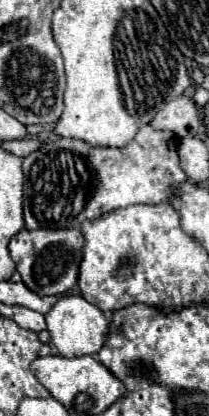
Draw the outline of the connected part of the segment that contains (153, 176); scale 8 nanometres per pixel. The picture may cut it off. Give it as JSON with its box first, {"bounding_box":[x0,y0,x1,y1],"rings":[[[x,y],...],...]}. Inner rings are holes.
{"bounding_box":[23,123,183,229],"rings":[[[149,123],[143,125],[135,139],[121,147],[91,147],[79,139],[47,139],[37,151],[23,157],[23,173],[25,173],[25,201],[23,201],[23,217],[25,229],[77,229],[85,219],[95,219],[103,213],[115,211],[119,207],[141,205],[141,203],[167,203],[171,199],[171,185],[183,183],[183,169],[179,165],[177,155],[177,137],[171,131],[157,131]]]}

